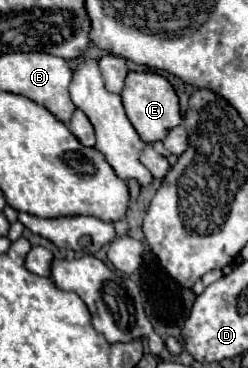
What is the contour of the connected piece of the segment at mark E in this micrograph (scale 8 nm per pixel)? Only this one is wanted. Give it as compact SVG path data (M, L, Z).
M128 72L126 84L124 84L124 90L120 96L122 96L124 108L128 110L128 120L132 122L138 136L148 144L156 142L156 140L164 140L168 130L172 130L174 126L178 126L182 122L178 96L176 96L172 84L156 72Z

